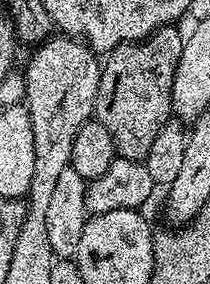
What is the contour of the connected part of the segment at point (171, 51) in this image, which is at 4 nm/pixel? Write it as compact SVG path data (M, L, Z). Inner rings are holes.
M164 25L149 37L120 45L103 58L94 117L110 131L117 157L144 162L158 131L173 116L174 75L185 39L178 30L176 25Z

